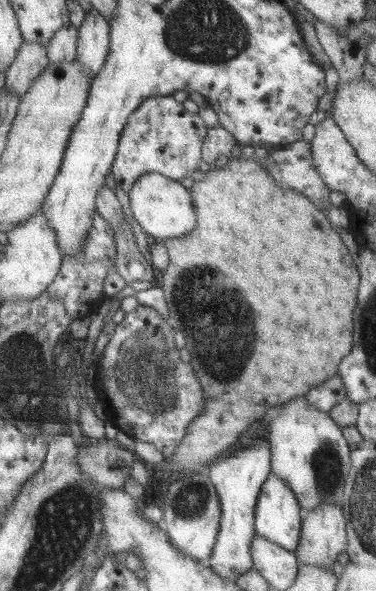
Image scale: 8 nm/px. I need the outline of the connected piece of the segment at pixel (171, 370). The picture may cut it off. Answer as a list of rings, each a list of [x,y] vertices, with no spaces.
[[[140,304],[134,311],[126,313],[123,320],[116,325],[114,334],[109,335],[110,339],[100,356],[99,363],[94,366],[94,372],[97,376],[95,379],[97,397],[103,404],[108,419],[119,428],[119,431],[123,431],[140,441],[157,446],[158,451],[163,453],[166,459],[170,459],[170,457],[174,455],[176,447],[178,447],[178,444],[180,444],[182,438],[186,435],[186,427],[190,426],[190,423],[193,423],[201,415],[200,411],[204,411],[204,390],[202,390],[202,384],[200,384],[200,380],[198,380],[198,376],[196,376],[196,372],[192,369],[190,362],[184,363],[184,361],[179,358],[178,349],[170,343],[170,339],[168,339],[168,331],[170,331],[170,329],[172,329],[172,327],[168,325],[168,320],[164,319],[156,309]]]

